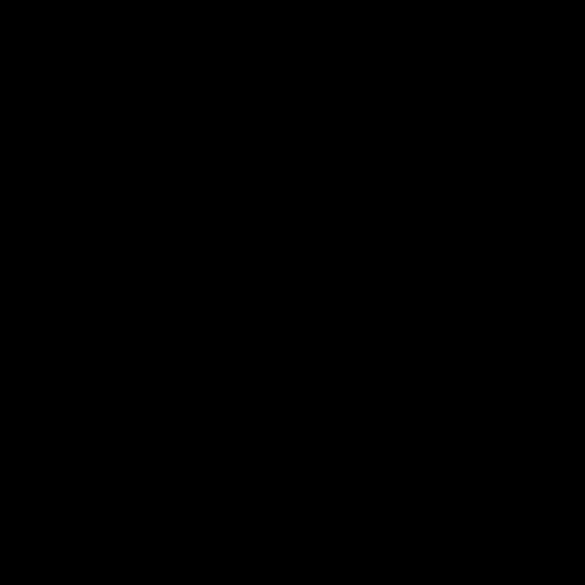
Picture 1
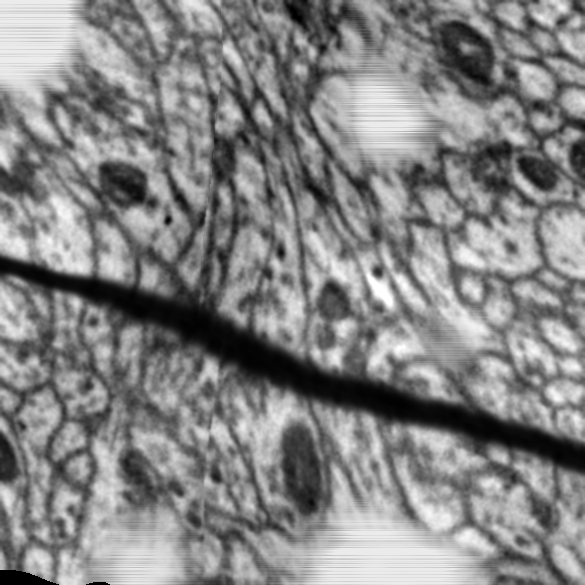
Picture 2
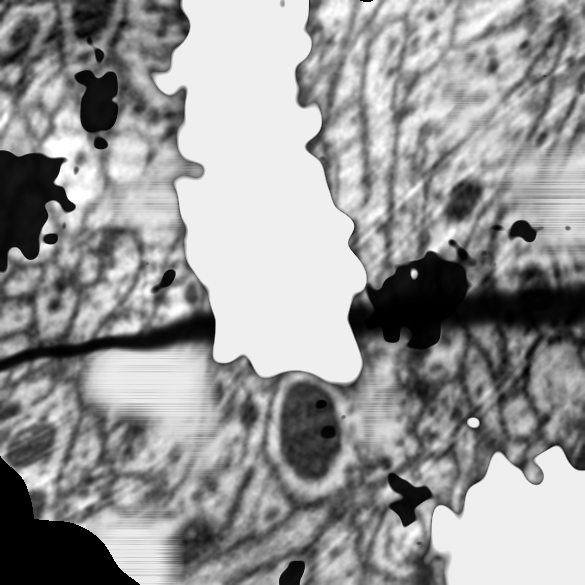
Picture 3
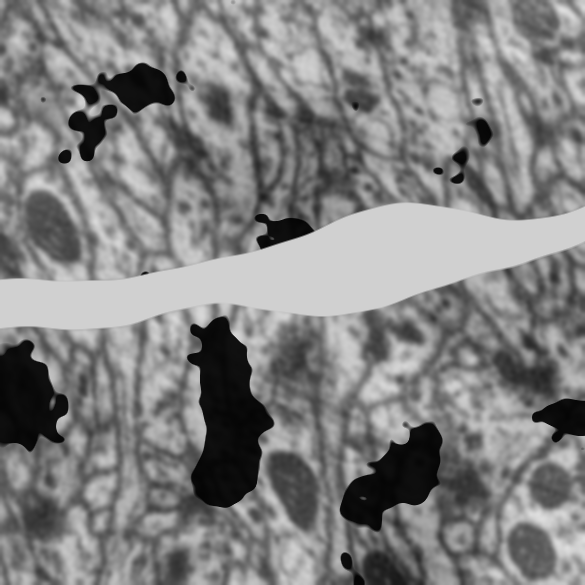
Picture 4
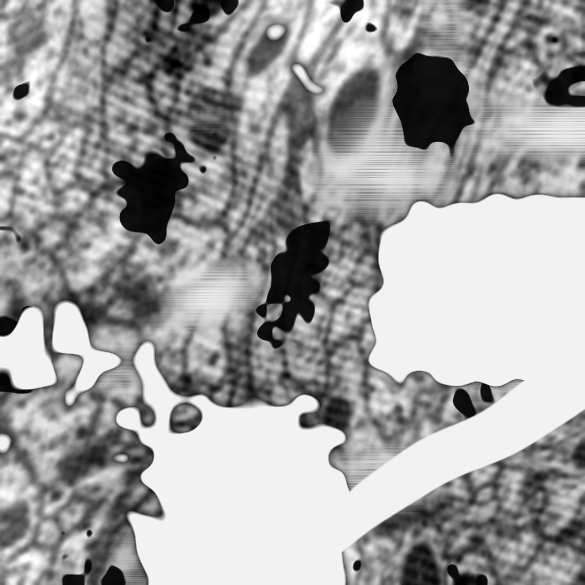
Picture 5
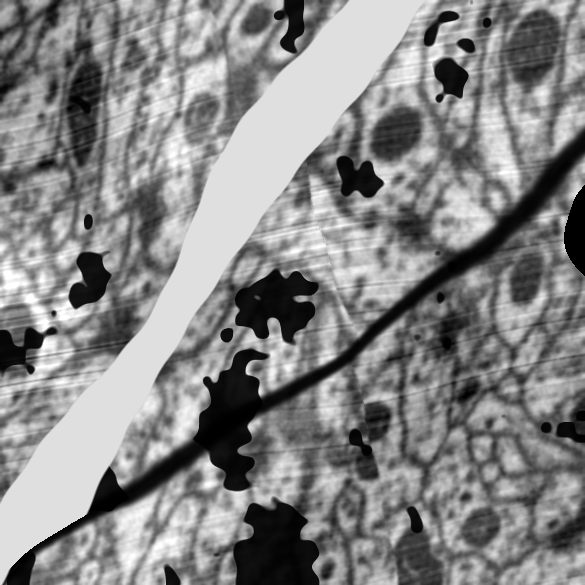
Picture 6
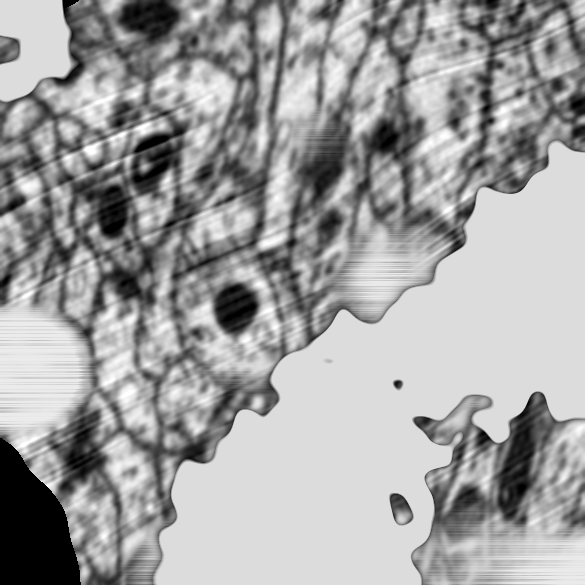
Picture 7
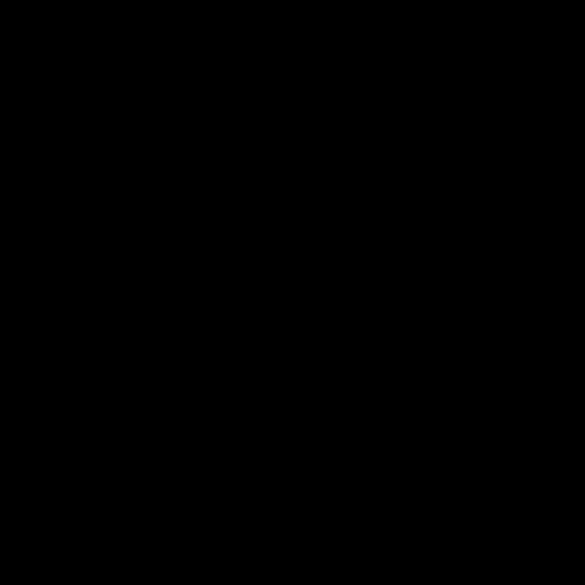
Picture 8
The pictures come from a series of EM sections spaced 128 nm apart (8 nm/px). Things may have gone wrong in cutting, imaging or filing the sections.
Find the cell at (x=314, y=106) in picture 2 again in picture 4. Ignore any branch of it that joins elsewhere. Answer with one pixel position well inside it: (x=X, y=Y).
(x=372, y=119)

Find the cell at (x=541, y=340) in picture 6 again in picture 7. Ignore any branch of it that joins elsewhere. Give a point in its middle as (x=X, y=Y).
(x=43, y=143)

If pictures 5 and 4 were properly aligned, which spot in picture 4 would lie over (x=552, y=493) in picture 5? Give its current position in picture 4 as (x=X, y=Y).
(x=33, y=538)

